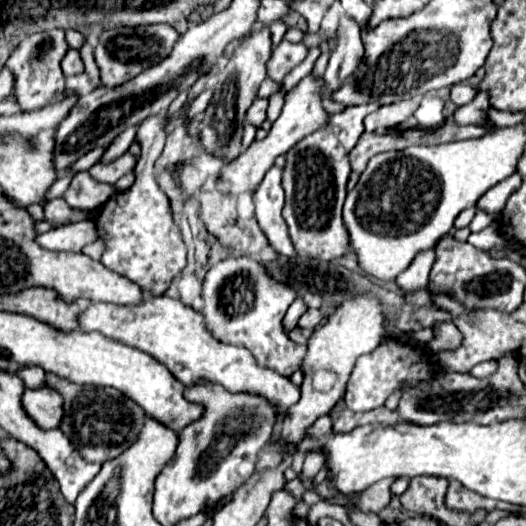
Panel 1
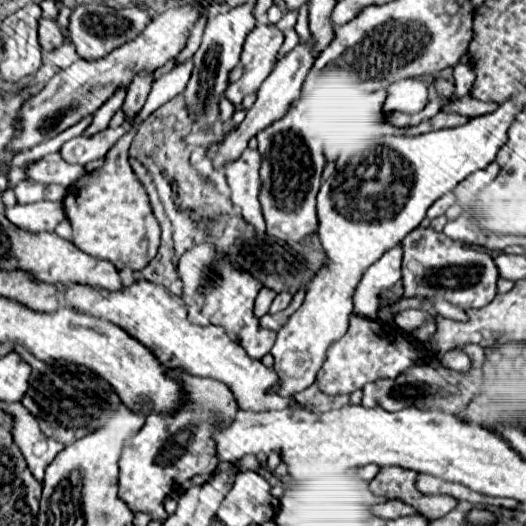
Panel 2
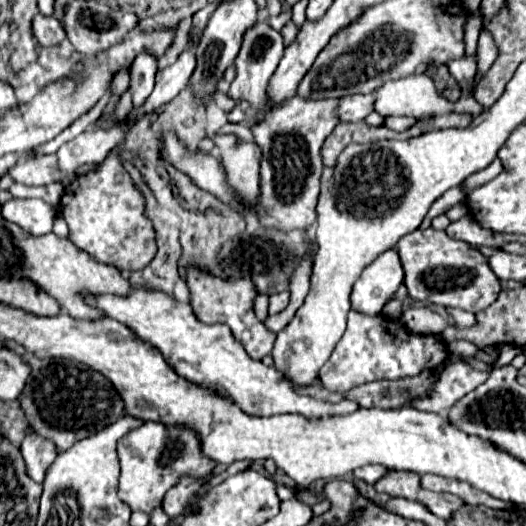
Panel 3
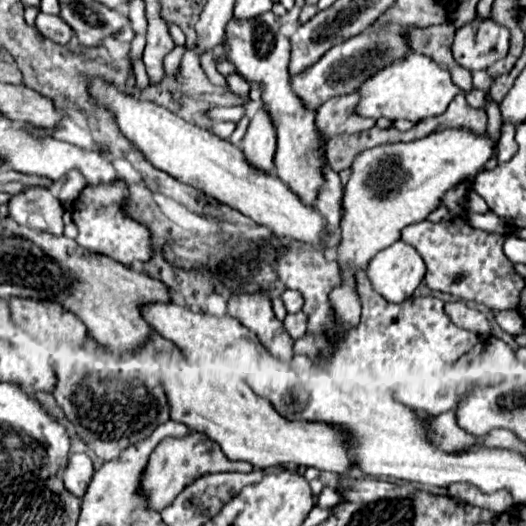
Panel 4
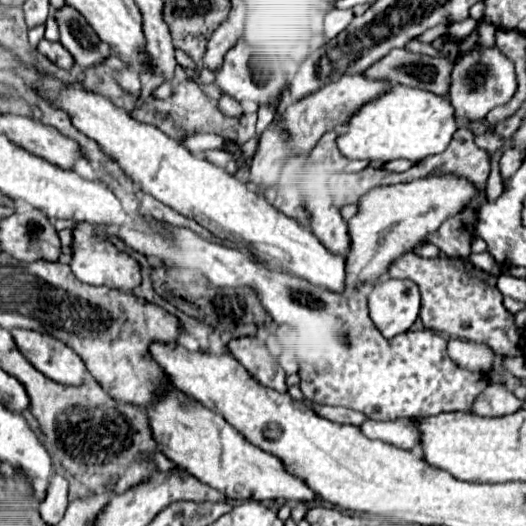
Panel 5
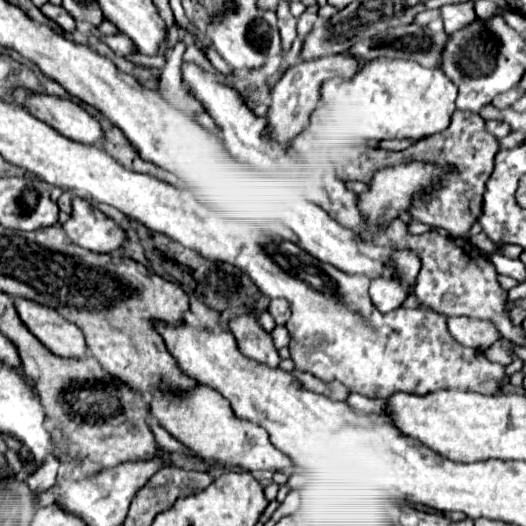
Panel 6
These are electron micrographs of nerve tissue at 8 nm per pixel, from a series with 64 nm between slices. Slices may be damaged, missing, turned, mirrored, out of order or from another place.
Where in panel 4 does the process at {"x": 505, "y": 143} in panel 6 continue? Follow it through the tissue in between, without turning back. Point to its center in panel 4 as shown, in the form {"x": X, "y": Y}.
{"x": 507, "y": 147}

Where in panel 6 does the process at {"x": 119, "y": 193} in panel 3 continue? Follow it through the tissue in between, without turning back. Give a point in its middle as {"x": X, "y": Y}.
{"x": 90, "y": 228}

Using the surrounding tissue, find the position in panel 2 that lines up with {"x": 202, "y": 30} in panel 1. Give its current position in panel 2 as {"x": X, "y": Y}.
{"x": 183, "y": 11}

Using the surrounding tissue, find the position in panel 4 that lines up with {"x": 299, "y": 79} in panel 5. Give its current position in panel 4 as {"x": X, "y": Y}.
{"x": 297, "y": 45}

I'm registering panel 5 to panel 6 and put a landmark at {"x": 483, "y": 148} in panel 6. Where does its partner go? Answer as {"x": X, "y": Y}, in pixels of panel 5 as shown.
{"x": 483, "y": 169}

